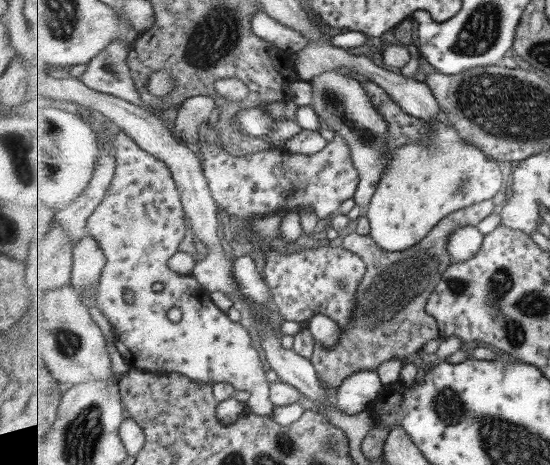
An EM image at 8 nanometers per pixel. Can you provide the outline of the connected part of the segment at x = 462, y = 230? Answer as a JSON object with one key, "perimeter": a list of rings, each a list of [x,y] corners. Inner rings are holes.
{"perimeter":[[[460,226],[450,236],[448,251],[454,262],[463,262],[475,257],[484,243],[485,235],[475,226]]]}

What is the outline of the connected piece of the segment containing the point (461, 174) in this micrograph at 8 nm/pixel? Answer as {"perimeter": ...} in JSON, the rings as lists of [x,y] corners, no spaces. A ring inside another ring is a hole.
{"perimeter":[[[445,118],[433,119],[431,122],[429,120],[423,120],[430,123],[430,126],[434,128],[432,134],[434,137],[430,143],[405,143],[403,146],[398,146],[392,149],[392,161],[389,170],[385,172],[383,180],[381,180],[378,189],[375,191],[374,197],[371,199],[370,206],[363,211],[367,217],[369,217],[371,223],[371,236],[375,239],[375,242],[382,246],[385,250],[388,251],[402,251],[414,247],[414,244],[418,242],[423,242],[424,238],[439,224],[439,222],[445,220],[446,217],[449,217],[453,213],[457,213],[463,208],[468,206],[473,206],[474,204],[479,204],[485,200],[492,199],[493,196],[497,196],[501,192],[501,188],[505,185],[505,178],[508,176],[507,170],[501,170],[499,166],[502,164],[500,161],[491,160],[484,150],[481,150],[478,146],[475,146],[473,143],[467,142],[457,130],[456,126],[447,121]]]}

